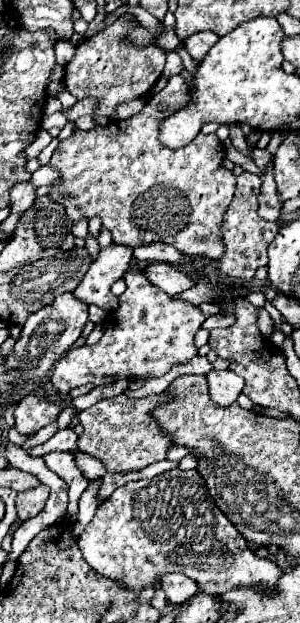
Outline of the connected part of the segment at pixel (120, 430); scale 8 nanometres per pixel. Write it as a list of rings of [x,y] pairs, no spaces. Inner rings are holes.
[[[161,393],[143,399],[117,395],[113,399],[103,399],[85,411],[79,411],[79,421],[83,425],[83,433],[79,435],[79,449],[97,457],[111,473],[139,471],[155,461],[165,459],[165,453],[171,447],[171,439],[161,435],[159,423],[149,415],[149,411],[161,401],[167,401],[167,397],[171,395]]]

